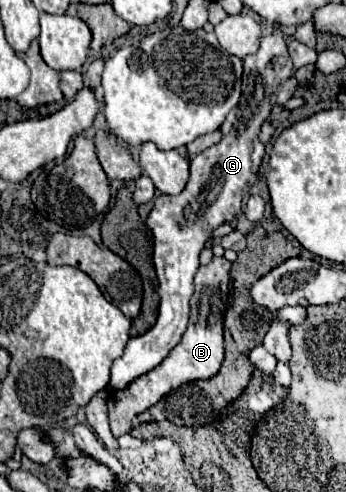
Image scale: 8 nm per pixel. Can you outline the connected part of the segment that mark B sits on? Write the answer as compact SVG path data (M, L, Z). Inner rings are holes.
M213 257L211 263L199 265L195 275L195 293L191 297L191 317L181 343L169 353L169 357L165 357L165 361L161 361L161 365L137 377L137 381L131 381L125 389L109 395L107 407L113 437L129 433L133 419L145 409L153 407L171 389L189 381L211 379L219 371L223 363L223 315L229 295L229 269L231 263L225 257ZM211 289L217 289L217 293L213 293Z

